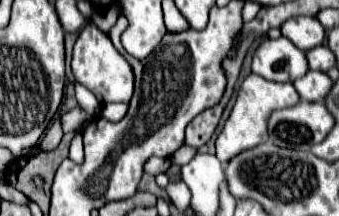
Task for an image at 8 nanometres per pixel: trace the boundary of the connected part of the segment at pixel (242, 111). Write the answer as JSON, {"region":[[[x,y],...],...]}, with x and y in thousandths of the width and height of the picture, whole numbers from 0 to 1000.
{"region":[[[732,343],[702,407],[690,500],[684,500],[673,556],[661,565],[661,593],[649,602],[649,620],[637,639],[643,741],[655,759],[667,759],[667,741],[678,741],[678,722],[690,722],[726,685],[749,685],[749,667],[785,657],[791,648],[785,537],[796,519],[808,519],[808,500],[844,500],[855,481],[879,481],[879,454],[885,444],[879,444],[879,426],[867,426],[867,398],[855,380],[826,389],[826,380],[796,380],[761,343]]]}

